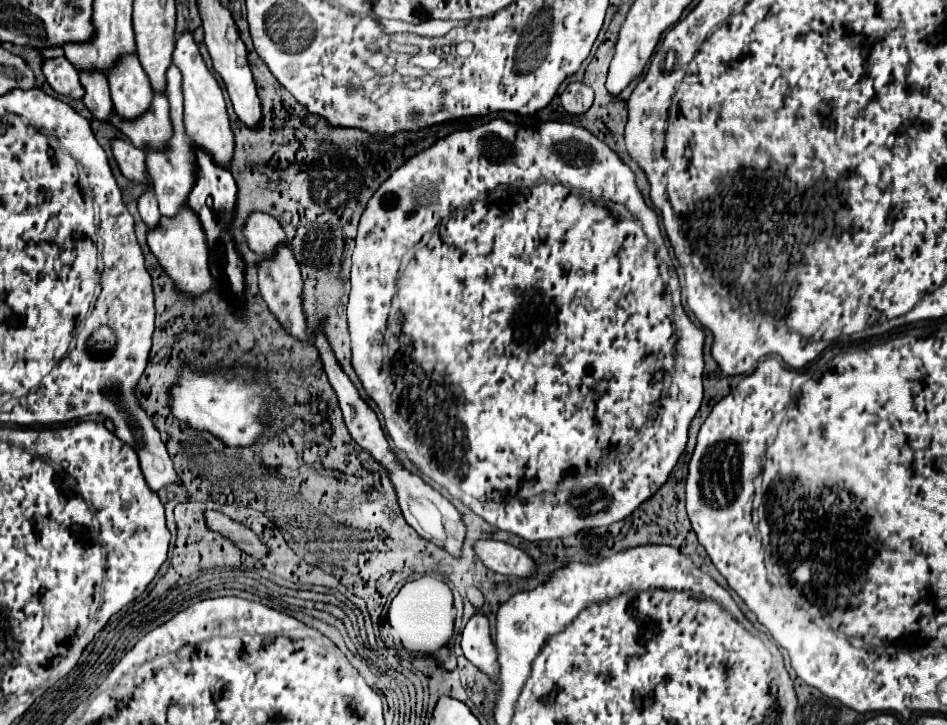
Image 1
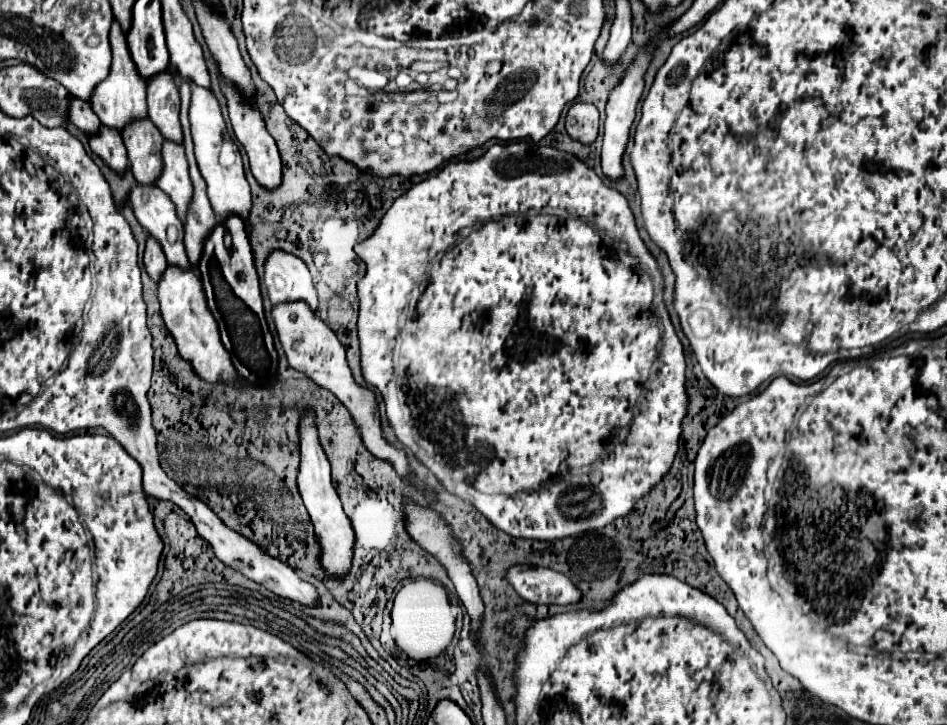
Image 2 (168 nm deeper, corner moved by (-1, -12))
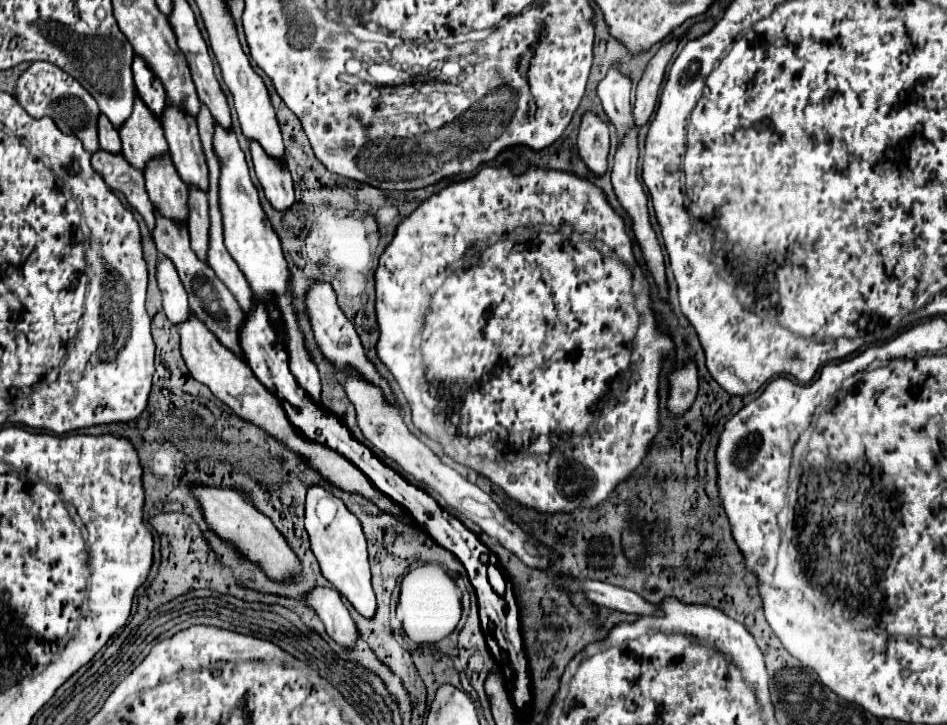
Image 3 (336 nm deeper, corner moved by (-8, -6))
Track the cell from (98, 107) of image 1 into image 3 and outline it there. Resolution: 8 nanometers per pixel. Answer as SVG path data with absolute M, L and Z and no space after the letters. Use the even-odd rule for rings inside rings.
M96 150L92 156L92 166L100 176L104 176L104 182L126 196L126 200L144 216L148 228L154 228L154 214L152 214L152 202L144 190L144 176L142 170L134 168L124 154L110 154L106 150Z

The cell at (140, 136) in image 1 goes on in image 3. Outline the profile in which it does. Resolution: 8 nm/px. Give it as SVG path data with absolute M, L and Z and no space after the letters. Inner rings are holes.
M188 186L188 230L196 256L206 262L204 250L208 248L208 198L198 186Z

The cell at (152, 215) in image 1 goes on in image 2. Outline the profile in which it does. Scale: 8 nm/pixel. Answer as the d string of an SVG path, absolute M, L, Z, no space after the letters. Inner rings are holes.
M147 238L147 248L145 248L143 264L145 264L145 270L151 276L151 280L159 282L161 280L161 272L165 272L167 260L165 260L165 254L161 252L161 246L153 238Z

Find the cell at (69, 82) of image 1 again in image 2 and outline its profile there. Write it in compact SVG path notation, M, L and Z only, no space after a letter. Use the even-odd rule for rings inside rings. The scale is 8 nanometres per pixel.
M71 98L69 120L71 120L81 132L85 132L85 136L97 136L97 130L101 128L101 122L97 120L97 114L89 108L89 104L85 104L85 102L79 100L79 98Z

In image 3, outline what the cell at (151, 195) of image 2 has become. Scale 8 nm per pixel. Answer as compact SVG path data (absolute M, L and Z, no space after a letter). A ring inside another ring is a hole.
M154 208L154 216L156 216L156 226L154 226L154 242L160 250L162 256L170 258L180 274L180 280L186 288L188 294L188 302L190 302L190 310L196 312L196 316L200 320L206 322L208 330L212 330L216 334L216 338L226 346L232 348L234 354L240 356L240 346L236 346L236 322L240 322L240 306L236 302L236 298L232 296L232 292L224 286L224 282L220 282L220 278L216 278L214 270L196 256L196 252L190 246L190 234L188 234L188 226L180 220L172 220L162 216L156 208Z

